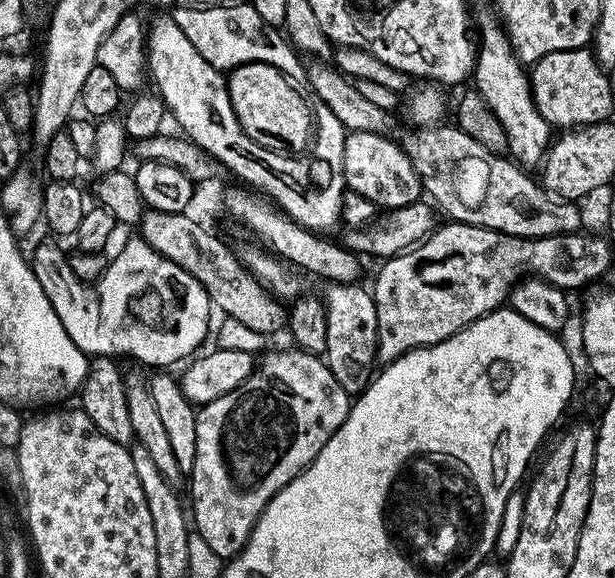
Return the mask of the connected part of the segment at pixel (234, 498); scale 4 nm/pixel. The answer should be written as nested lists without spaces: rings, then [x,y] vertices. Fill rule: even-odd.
[[[287,346],[283,352],[270,352],[257,361],[252,375],[236,390],[201,405],[196,415],[196,462],[188,473],[190,496],[194,499],[192,528],[210,549],[223,558],[233,558],[245,548],[258,516],[268,502],[288,482],[314,461],[324,446],[348,418],[351,393],[336,382],[322,356]]]

